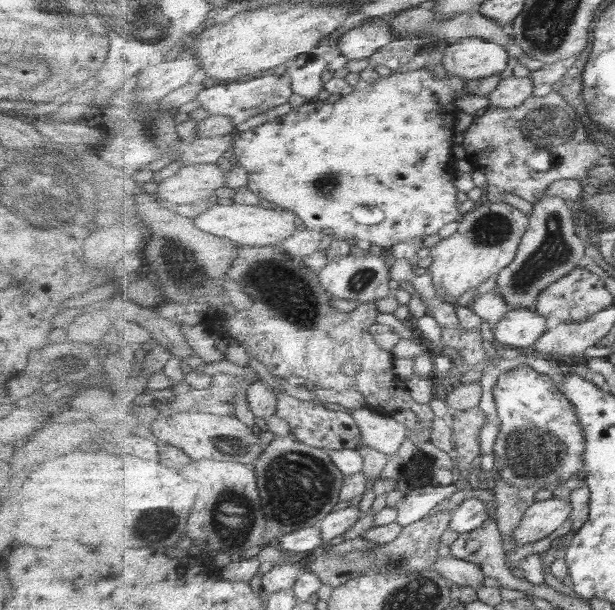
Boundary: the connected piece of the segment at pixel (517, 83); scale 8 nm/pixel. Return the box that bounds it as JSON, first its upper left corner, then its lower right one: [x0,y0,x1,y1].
[487,75,534,109]

